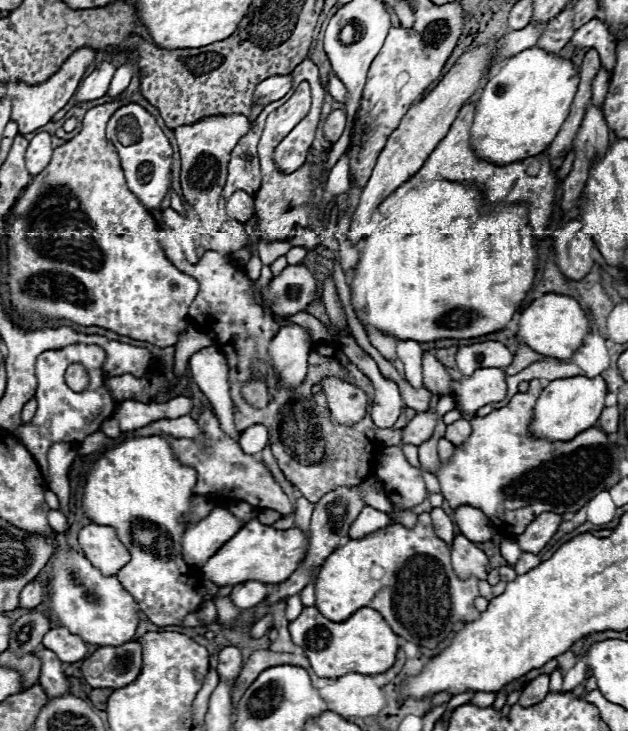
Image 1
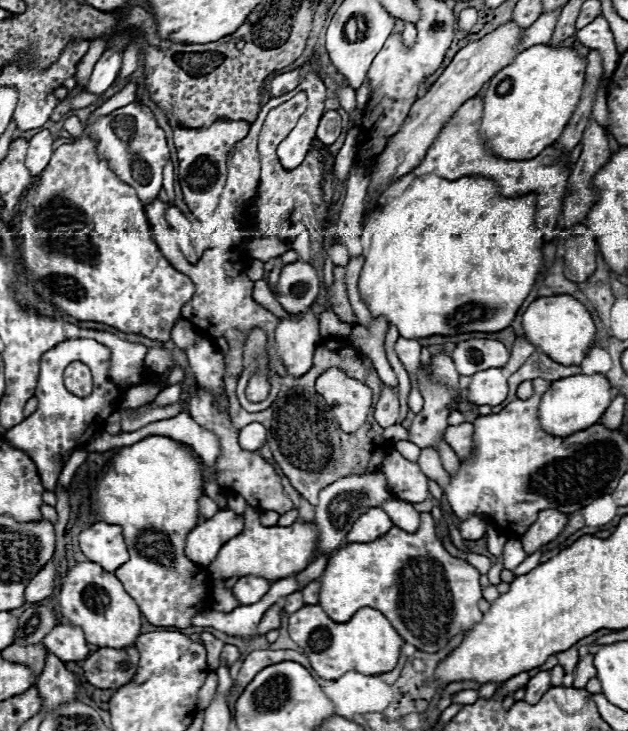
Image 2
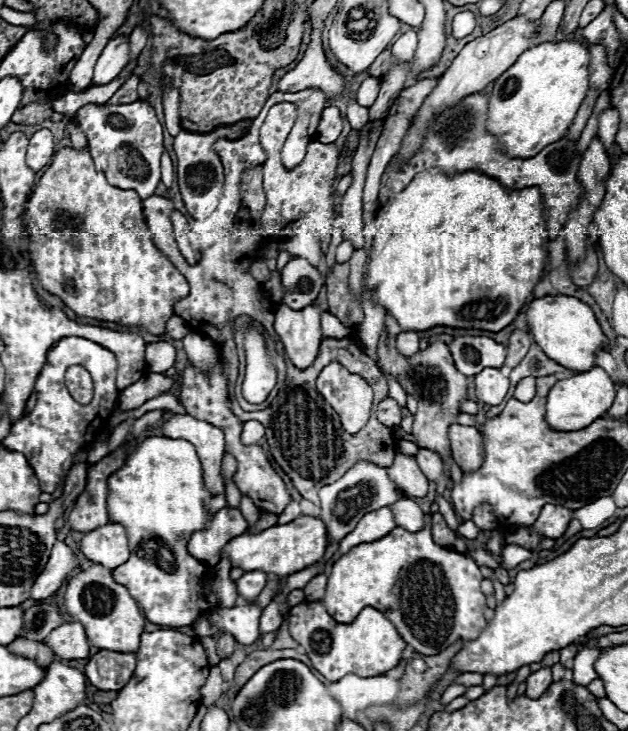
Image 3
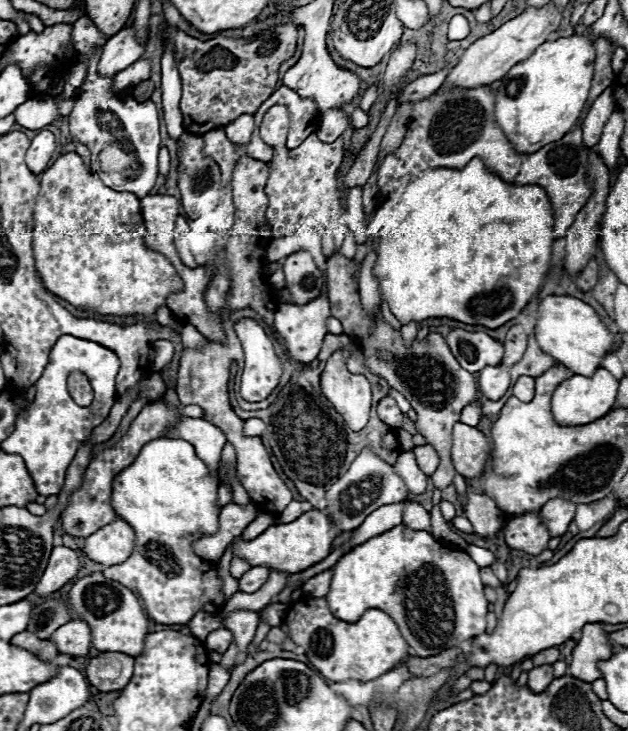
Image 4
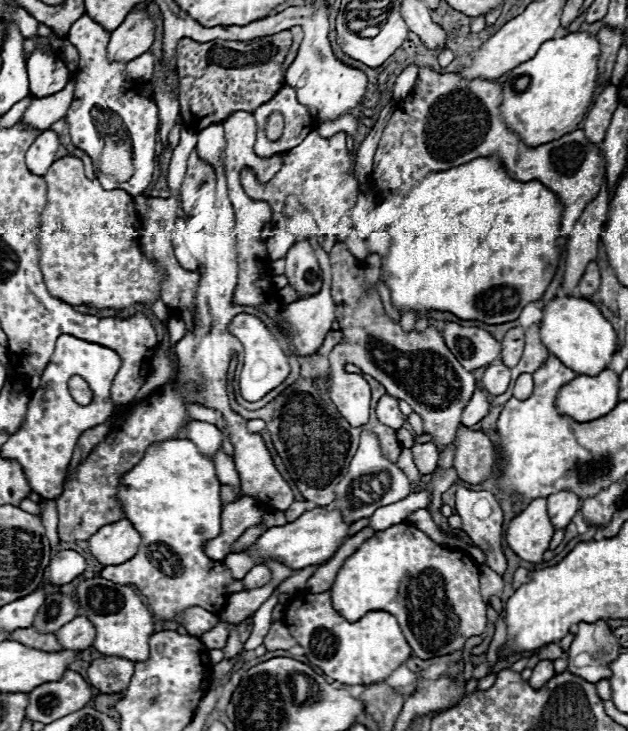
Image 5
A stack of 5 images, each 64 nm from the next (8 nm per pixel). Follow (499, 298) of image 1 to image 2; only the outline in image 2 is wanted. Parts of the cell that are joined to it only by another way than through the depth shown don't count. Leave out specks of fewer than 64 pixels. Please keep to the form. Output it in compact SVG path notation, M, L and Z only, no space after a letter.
M426 174L418 176L410 188L398 196L386 202L384 206L378 204L370 213L369 219L366 220L367 227L362 228L361 241L363 245L363 256L365 258L364 268L358 280L360 294L364 302L370 308L372 316L384 316L388 322L396 324L400 330L400 336L404 338L426 338L432 334L464 334L464 332L500 332L508 328L520 310L524 298L530 294L542 266L542 234L534 226L534 214L536 214L536 198L534 194L524 194L522 198L502 198L498 194L498 188L494 182L488 178L478 178L478 176L462 176L458 180L446 180L436 174Z

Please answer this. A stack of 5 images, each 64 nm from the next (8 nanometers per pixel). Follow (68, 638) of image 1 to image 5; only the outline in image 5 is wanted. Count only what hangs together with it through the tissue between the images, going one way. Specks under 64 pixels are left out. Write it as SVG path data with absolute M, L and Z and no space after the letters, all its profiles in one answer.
M76 616L66 626L62 626L56 632L56 636L64 650L80 652L80 650L86 650L92 646L92 642L96 638L96 628L86 616Z

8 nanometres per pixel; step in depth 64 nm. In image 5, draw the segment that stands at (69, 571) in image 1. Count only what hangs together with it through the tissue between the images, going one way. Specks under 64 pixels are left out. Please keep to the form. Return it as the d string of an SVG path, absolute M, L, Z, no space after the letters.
M100 576L84 580L76 588L76 598L80 604L80 614L86 616L98 630L94 648L104 656L118 656L132 662L144 662L150 656L148 640L154 634L154 618L140 596L124 584L114 584Z

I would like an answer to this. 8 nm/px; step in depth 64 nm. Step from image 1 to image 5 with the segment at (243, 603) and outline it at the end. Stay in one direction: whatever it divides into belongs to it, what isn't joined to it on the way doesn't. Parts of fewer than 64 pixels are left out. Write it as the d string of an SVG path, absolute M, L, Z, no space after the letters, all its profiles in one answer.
M256 564L242 580L244 580L244 588L252 590L252 588L266 586L272 580L272 574L270 574L270 570L264 564Z

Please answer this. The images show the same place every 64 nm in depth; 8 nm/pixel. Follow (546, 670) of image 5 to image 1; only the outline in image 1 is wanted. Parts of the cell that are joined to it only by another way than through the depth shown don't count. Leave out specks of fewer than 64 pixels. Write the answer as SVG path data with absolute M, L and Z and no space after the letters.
M540 674L538 678L530 680L524 688L522 688L522 696L518 700L520 706L534 706L538 702L542 702L542 698L548 694L548 674Z

